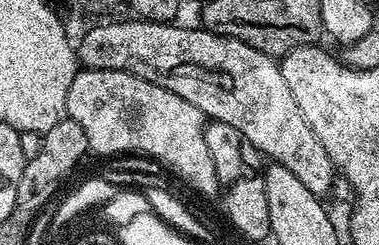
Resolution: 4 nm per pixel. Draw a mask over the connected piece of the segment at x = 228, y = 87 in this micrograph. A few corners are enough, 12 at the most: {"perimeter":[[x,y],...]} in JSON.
{"perimeter":[[182,23],[91,26],[127,71],[231,123],[328,198],[331,155],[274,58]]}

